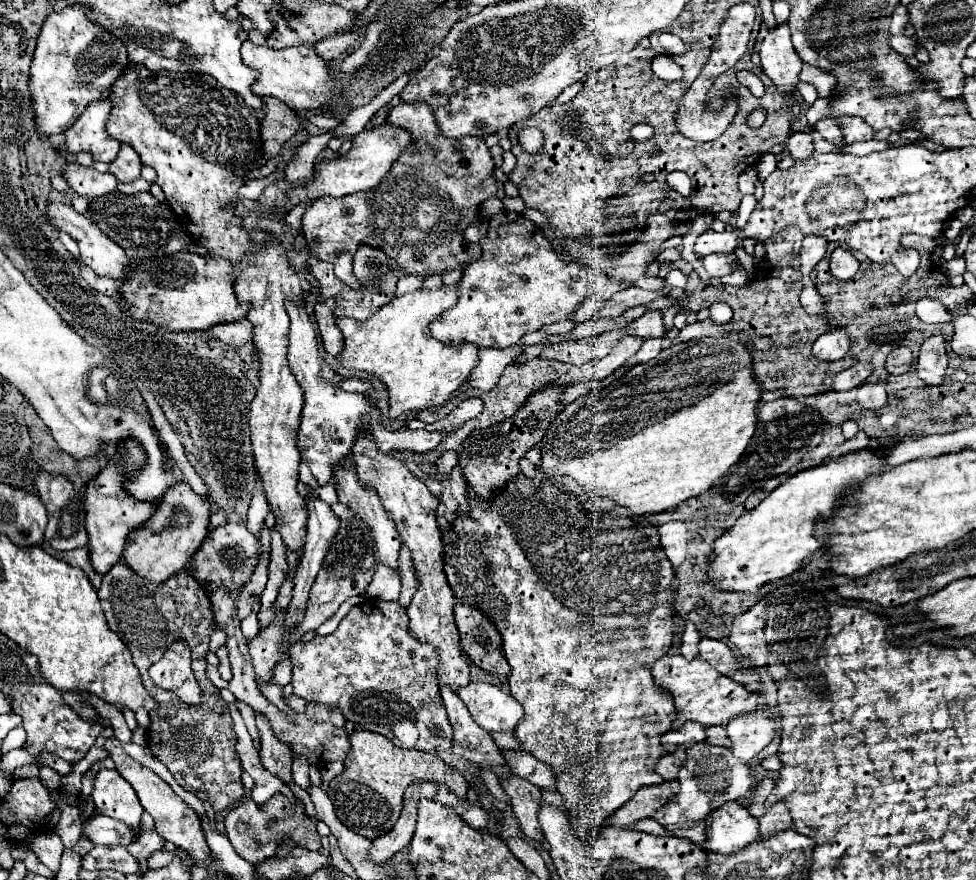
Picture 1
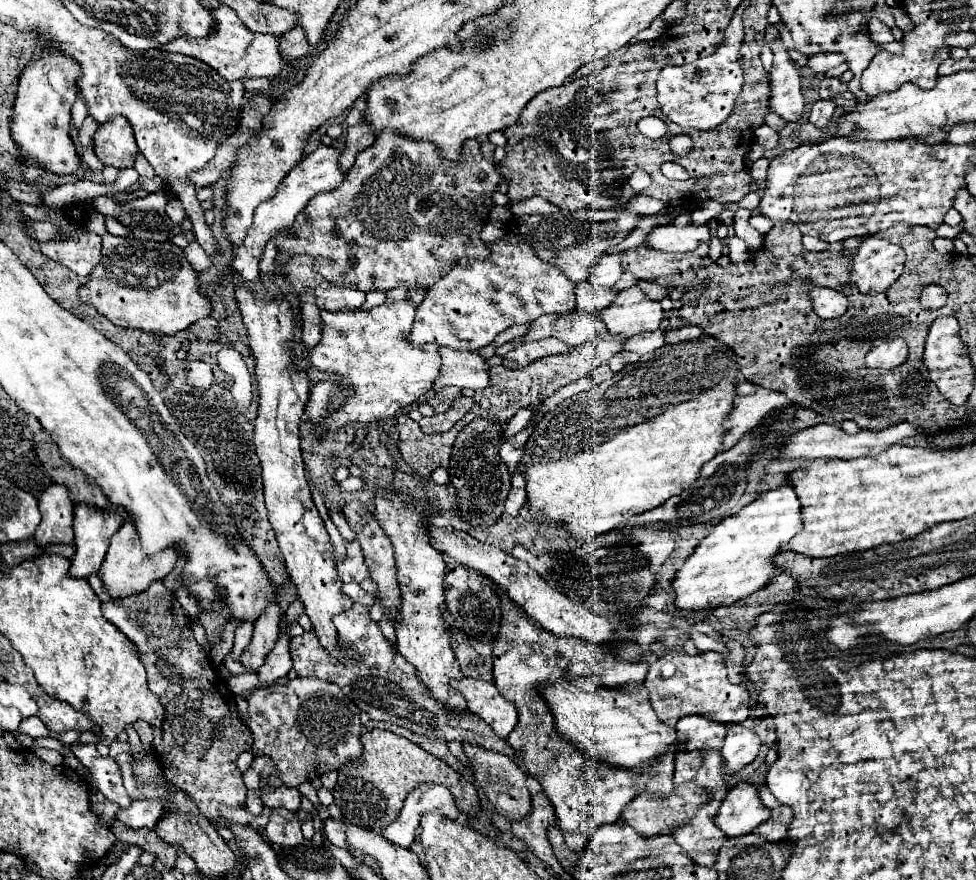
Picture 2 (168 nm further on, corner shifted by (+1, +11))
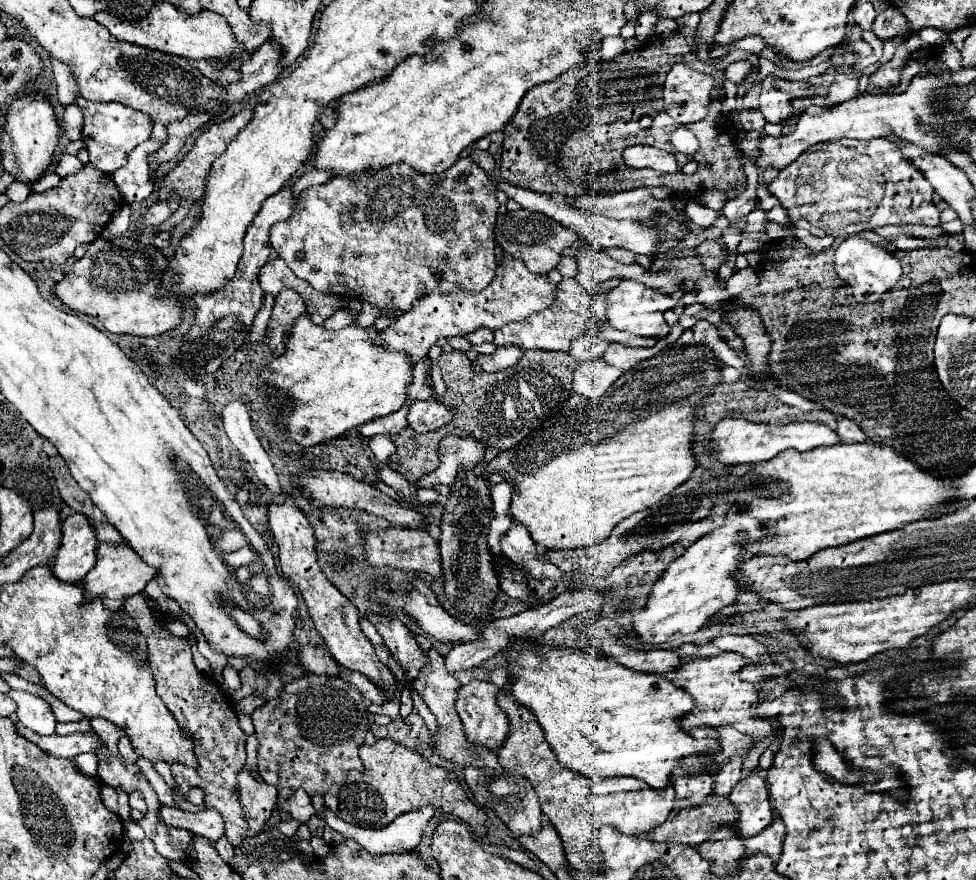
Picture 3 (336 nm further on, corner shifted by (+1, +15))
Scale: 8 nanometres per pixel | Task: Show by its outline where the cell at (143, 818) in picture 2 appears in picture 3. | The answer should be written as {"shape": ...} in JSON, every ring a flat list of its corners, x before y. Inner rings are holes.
{"shape":[[159,807,159,819,165,825,181,827,187,829,195,835,209,837,213,843,223,835,223,819,217,811,201,811,201,813,191,813,191,811,181,811,177,807]]}

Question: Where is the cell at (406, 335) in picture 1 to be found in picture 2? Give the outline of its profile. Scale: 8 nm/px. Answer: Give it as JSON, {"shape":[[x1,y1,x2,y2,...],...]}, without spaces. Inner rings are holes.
{"shape":[[395,301,373,307,371,311,321,311,321,341,309,349,307,363,339,377,337,381,347,387,349,395,319,427,339,431,349,423,385,421,431,389,439,375,441,357,437,345,411,345,407,341,415,309,411,301]]}

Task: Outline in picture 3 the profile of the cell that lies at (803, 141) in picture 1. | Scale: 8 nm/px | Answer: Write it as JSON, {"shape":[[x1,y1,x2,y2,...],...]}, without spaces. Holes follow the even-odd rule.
{"shape":[[851,73,851,75,837,75,835,77,835,81,829,87,827,99,843,103,855,95,857,95,857,75]]}

